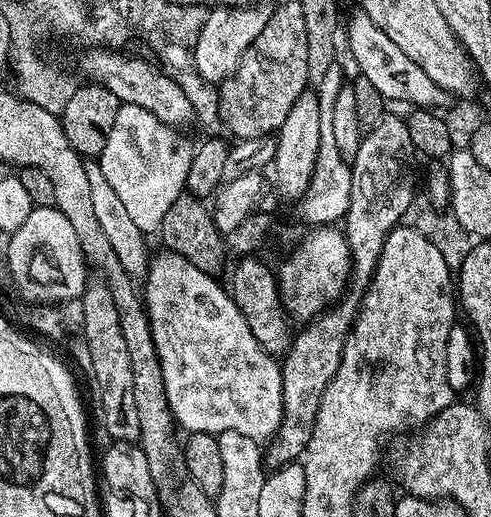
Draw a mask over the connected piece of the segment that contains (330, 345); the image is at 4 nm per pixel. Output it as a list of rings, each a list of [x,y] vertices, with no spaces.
[[[387,113],[375,128],[364,134],[361,145],[357,149],[357,157],[350,160],[351,200],[345,220],[347,244],[351,250],[349,286],[322,315],[310,320],[310,323],[304,326],[307,328],[300,335],[298,332],[292,338],[291,347],[282,356],[283,420],[279,426],[279,432],[265,447],[265,463],[268,468],[281,468],[287,463],[296,462],[309,445],[309,437],[313,437],[313,425],[317,421],[317,409],[321,405],[321,397],[325,397],[327,383],[333,381],[333,377],[341,365],[347,334],[351,332],[351,326],[354,325],[355,318],[359,315],[359,305],[363,302],[363,295],[367,292],[367,286],[370,285],[371,278],[375,275],[377,261],[381,257],[387,233],[392,227],[400,226],[402,219],[399,218],[410,209],[411,202],[415,199],[415,159],[417,159],[417,152],[409,137],[406,118],[398,119],[397,116]]]

